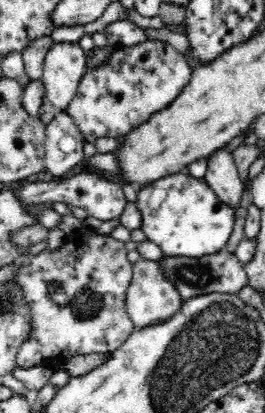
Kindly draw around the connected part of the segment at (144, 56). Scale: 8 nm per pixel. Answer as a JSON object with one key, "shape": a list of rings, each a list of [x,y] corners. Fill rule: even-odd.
{"shape":[[[149,39],[133,46],[115,46],[104,65],[87,69],[66,112],[79,127],[86,142],[93,142],[97,137],[122,139],[124,135],[140,127],[140,124],[146,123],[156,111],[168,107],[188,86],[193,70],[186,55],[178,52],[168,42]]]}

